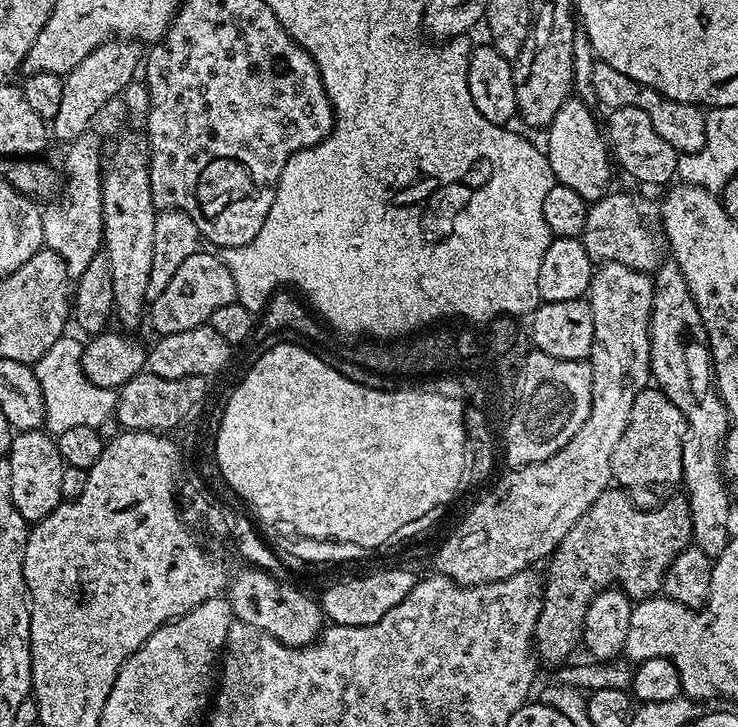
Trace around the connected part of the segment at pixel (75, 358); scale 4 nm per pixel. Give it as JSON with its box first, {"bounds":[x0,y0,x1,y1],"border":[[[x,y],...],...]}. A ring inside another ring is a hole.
{"bounds":[33,334,119,436],"border":[[[65,334],[46,350],[33,365],[38,384],[42,388],[45,429],[54,436],[75,426],[99,428],[115,413],[119,391],[115,388],[94,386],[82,373],[82,350],[85,343]]]}

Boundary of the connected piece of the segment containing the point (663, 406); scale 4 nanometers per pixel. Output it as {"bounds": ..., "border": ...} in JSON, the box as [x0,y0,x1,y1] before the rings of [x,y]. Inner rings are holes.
{"bounds":[610,386,686,506],"border":[[[655,386],[640,391],[634,398],[634,407],[630,409],[630,422],[622,430],[622,436],[614,445],[614,454],[610,458],[612,480],[620,483],[634,497],[640,506],[652,506],[657,503],[651,488],[660,488],[663,484],[672,484],[682,477],[682,442],[686,434],[686,422],[682,410],[666,398],[666,394]]]}

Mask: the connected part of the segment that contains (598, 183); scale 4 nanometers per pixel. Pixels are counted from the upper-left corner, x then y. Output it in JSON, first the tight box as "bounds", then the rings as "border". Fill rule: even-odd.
{"bounds":[546,98,614,201],"border":[[[570,98],[554,116],[554,122],[546,129],[548,148],[546,155],[550,162],[555,183],[570,186],[586,201],[600,200],[610,191],[608,183],[612,180],[614,164],[610,159],[610,149],[606,143],[605,133],[596,125],[587,103],[579,98]]]}

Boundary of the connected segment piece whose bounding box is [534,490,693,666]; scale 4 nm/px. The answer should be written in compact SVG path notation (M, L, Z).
M612 490L603 492L588 507L586 514L582 514L582 518L574 522L570 534L562 538L562 542L547 561L548 580L546 576L542 584L540 613L534 637L535 655L543 663L545 660L548 664L554 664L553 666L563 665L569 659L567 656L578 648L584 635L586 610L599 592L603 592L609 586L618 586L620 591L625 592L633 602L647 600L648 597L657 595L663 589L664 575L670 562L674 562L674 558L682 549L693 543L692 514L688 508L688 501L683 495L666 501L664 505L661 503L651 510L645 510L631 499L616 500L614 492Z

